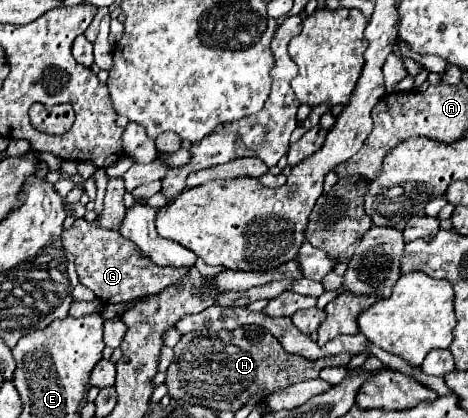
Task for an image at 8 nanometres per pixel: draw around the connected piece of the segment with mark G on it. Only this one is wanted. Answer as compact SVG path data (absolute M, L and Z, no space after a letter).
M84 218L76 220L70 230L64 230L62 242L66 242L66 250L74 255L80 282L86 288L90 288L102 302L128 302L132 298L158 294L166 286L182 280L188 272L154 266L154 262L138 254L138 246L130 244L128 238L122 238L120 232L100 226L98 220L94 222L86 222Z

